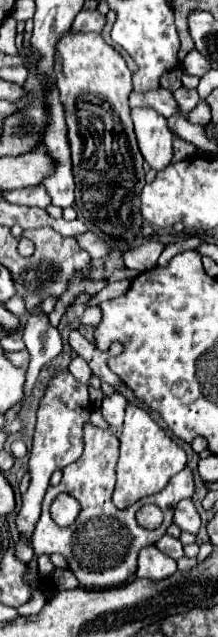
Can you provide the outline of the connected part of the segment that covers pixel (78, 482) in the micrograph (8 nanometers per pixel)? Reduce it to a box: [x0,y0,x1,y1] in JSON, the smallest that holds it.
[33,423,195,589]

